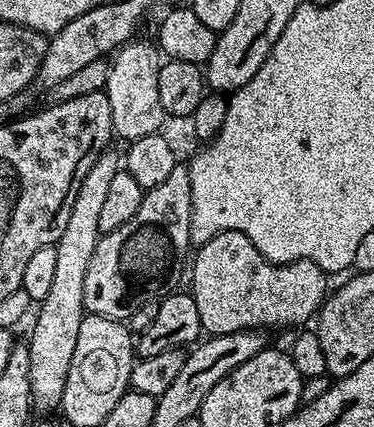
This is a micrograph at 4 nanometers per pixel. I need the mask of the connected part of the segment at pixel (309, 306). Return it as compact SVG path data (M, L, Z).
M222 231L197 249L200 250L197 253L195 250L190 261L190 292L194 303L198 303L201 330L208 335L226 335L243 329L263 330L264 325L311 322L330 289L324 270L312 261L273 265L242 231Z

